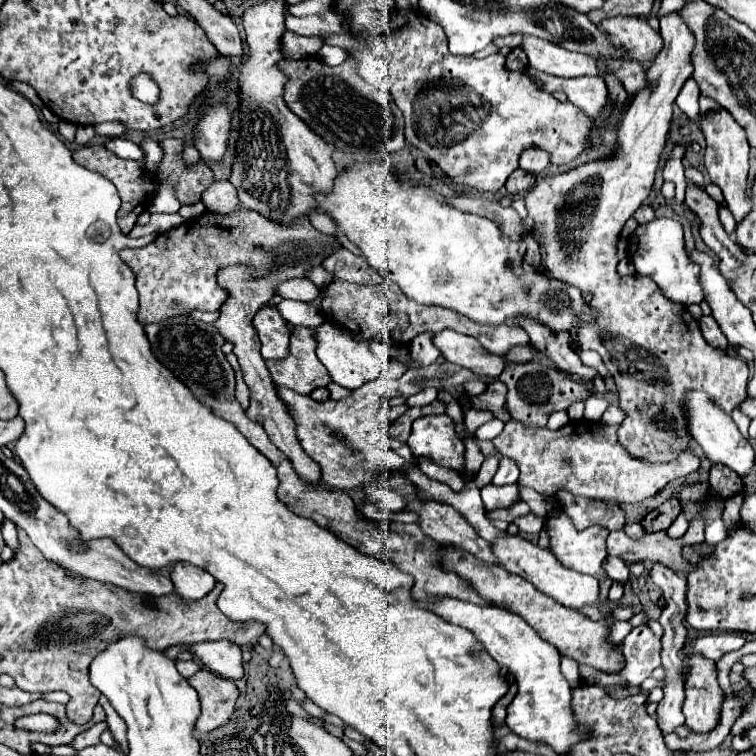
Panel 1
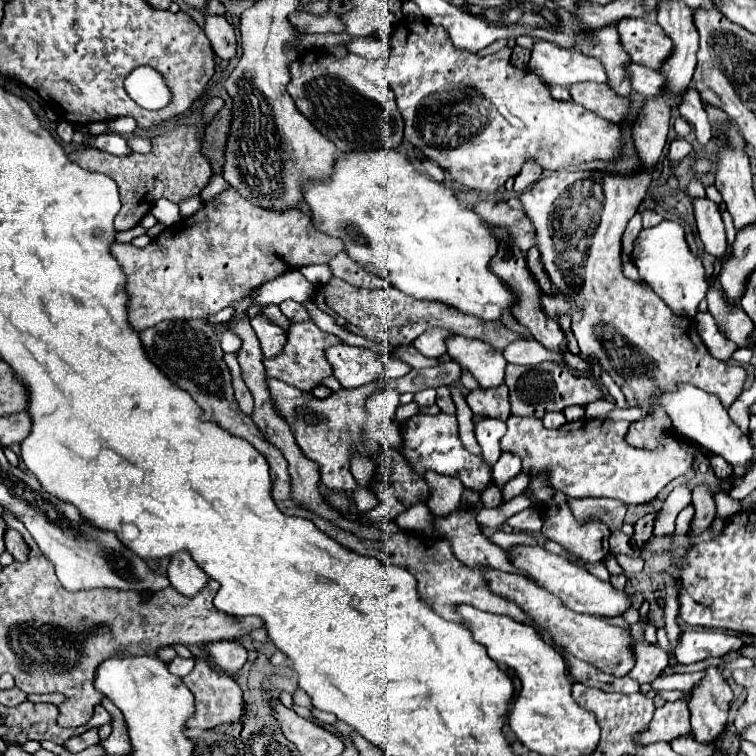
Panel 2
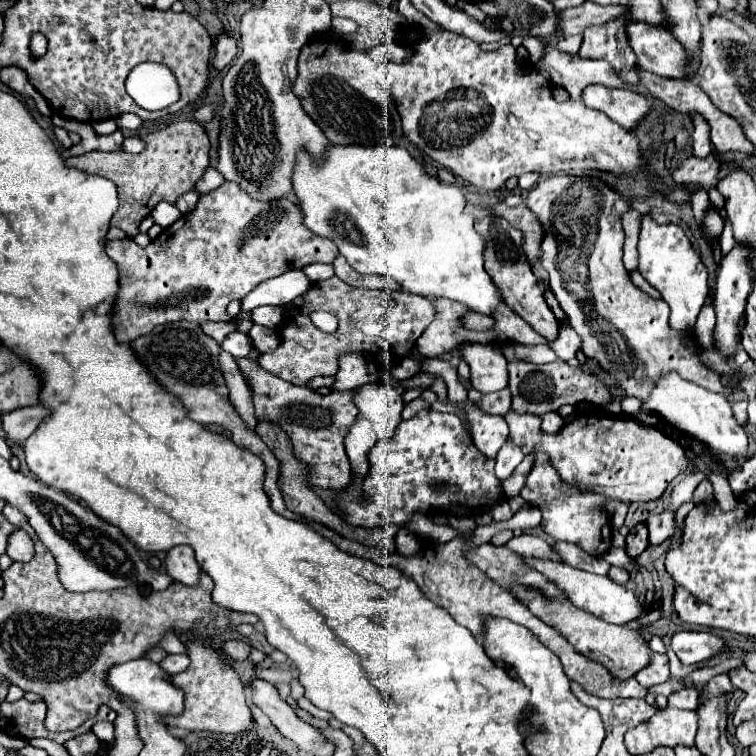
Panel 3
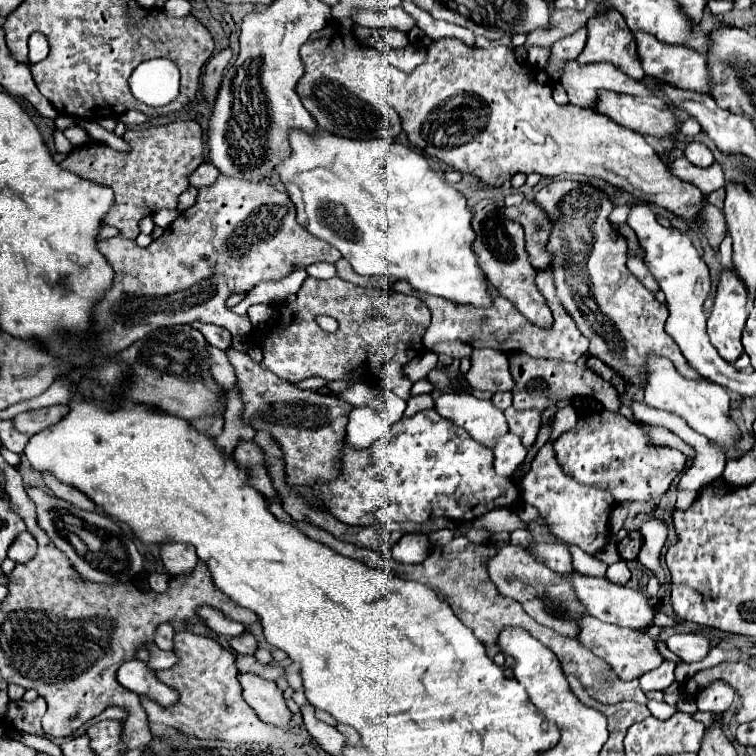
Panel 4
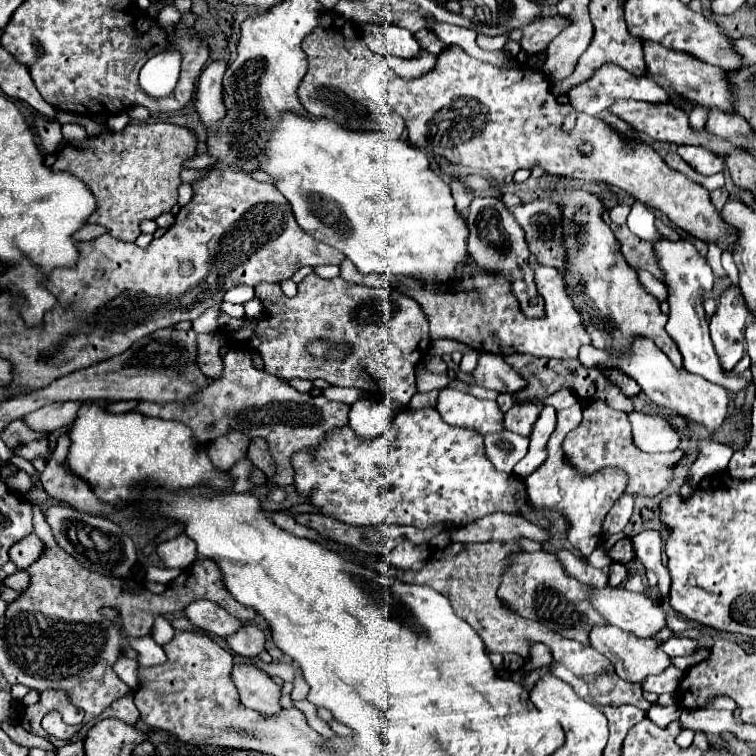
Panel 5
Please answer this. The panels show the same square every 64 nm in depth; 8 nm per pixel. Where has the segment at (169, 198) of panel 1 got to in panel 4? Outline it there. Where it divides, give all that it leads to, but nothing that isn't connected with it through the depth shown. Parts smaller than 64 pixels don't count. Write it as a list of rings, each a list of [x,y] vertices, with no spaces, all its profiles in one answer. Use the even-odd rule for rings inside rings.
[[[160,210],[158,214],[154,214],[154,222],[160,228],[166,228],[170,222],[174,222],[174,218],[178,216],[178,210]]]

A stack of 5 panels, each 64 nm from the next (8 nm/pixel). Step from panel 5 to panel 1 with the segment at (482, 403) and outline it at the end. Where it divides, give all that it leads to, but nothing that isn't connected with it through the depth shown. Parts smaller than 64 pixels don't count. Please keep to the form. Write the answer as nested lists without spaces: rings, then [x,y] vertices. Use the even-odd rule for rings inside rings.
[[[494,418],[494,420],[482,424],[482,426],[476,430],[476,438],[478,438],[478,440],[488,440],[488,442],[492,442],[492,440],[502,432],[502,428],[504,428],[504,422],[500,422],[500,420]],[[486,456],[486,460],[482,462],[480,472],[478,472],[478,474],[476,474],[476,478],[474,478],[476,486],[478,486],[478,488],[482,488],[482,486],[490,484],[490,482],[492,482],[492,478],[494,478],[494,470],[496,470],[496,468],[498,468],[498,458],[496,458],[496,456]]]

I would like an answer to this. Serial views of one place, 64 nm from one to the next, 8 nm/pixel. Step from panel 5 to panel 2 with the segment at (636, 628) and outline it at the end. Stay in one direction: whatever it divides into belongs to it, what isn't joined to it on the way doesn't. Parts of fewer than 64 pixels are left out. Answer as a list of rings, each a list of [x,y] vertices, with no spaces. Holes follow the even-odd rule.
[[[518,546],[518,548],[510,550],[510,556],[512,556],[514,566],[526,570],[528,576],[538,586],[546,588],[552,594],[558,594],[558,598],[562,598],[562,602],[566,602],[566,606],[570,606],[572,610],[578,610],[578,612],[584,612],[584,614],[594,614],[594,616],[614,618],[614,616],[622,616],[632,606],[630,596],[626,592],[616,590],[610,582],[604,582],[604,580],[592,576],[590,572],[586,572],[584,568],[568,562],[566,558],[550,554],[542,546],[536,546],[536,548]]]

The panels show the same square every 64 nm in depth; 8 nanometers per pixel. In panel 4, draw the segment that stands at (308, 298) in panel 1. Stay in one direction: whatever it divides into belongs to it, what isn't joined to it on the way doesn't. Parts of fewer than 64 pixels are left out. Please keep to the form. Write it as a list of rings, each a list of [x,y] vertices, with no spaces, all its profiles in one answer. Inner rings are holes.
[[[294,270],[290,276],[286,276],[286,280],[278,280],[278,282],[262,282],[256,288],[250,290],[248,298],[244,298],[240,304],[236,304],[234,308],[230,308],[234,314],[246,314],[250,304],[274,304],[280,298],[288,298],[288,294],[296,294],[306,278],[306,270]]]

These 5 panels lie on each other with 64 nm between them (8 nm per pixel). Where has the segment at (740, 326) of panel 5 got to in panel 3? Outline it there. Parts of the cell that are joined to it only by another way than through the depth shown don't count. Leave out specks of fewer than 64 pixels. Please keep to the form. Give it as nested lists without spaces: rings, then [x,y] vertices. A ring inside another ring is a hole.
[[[734,246],[734,250],[722,258],[722,266],[718,270],[718,282],[716,282],[716,294],[714,294],[714,310],[716,310],[714,346],[724,358],[732,358],[740,344],[740,324],[744,322],[746,298],[752,290],[748,258],[750,258],[750,250],[746,250],[746,246]]]

